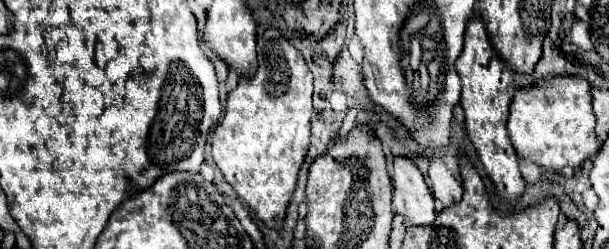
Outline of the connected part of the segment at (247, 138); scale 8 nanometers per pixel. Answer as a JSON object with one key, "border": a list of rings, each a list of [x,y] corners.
{"border":[[[268,28],[258,38],[258,70],[252,78],[238,78],[238,88],[228,94],[226,112],[212,134],[212,156],[222,170],[226,182],[234,188],[240,200],[254,212],[254,218],[268,228],[282,230],[286,208],[296,188],[298,172],[304,164],[310,146],[312,122],[312,72],[302,54],[278,30]]]}

